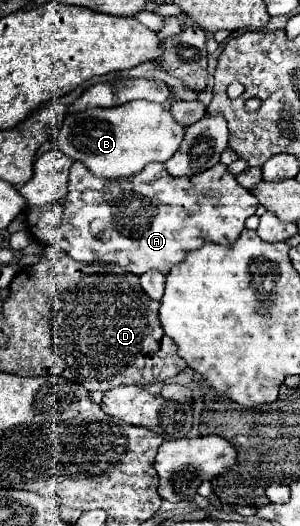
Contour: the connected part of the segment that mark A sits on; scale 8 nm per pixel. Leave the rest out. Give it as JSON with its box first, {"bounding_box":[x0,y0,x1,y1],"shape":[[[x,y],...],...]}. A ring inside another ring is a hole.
{"bounding_box":[27,162,257,274],"shape":[[[75,162],[69,174],[69,192],[61,204],[27,208],[27,226],[35,240],[45,240],[63,248],[73,260],[81,262],[113,263],[133,274],[147,270],[169,272],[175,264],[183,262],[185,254],[205,242],[231,244],[245,228],[245,220],[255,214],[257,198],[239,186],[237,178],[225,164],[217,164],[203,174],[191,178],[173,178],[165,172],[163,164],[147,164],[147,170],[135,174],[129,180],[105,180],[87,170],[81,162]]]}

